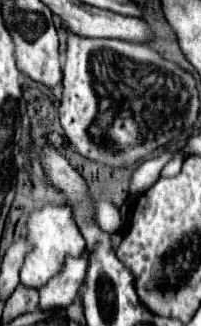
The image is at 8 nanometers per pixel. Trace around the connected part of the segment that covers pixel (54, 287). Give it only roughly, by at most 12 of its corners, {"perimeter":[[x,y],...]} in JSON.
{"perimeter":[[66,256],[40,288],[40,308],[66,308],[84,284],[90,258]]}

